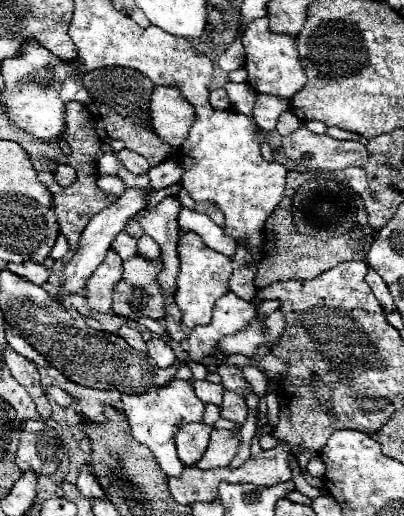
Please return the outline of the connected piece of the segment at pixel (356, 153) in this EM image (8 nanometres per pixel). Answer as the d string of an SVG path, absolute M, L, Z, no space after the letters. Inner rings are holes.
M300 126L292 134L284 136L282 150L292 162L298 164L298 168L306 170L316 166L320 166L320 170L344 170L346 166L364 168L368 160L366 146L358 140L340 142L330 138L328 134L312 134L310 130L306 130L306 126Z

